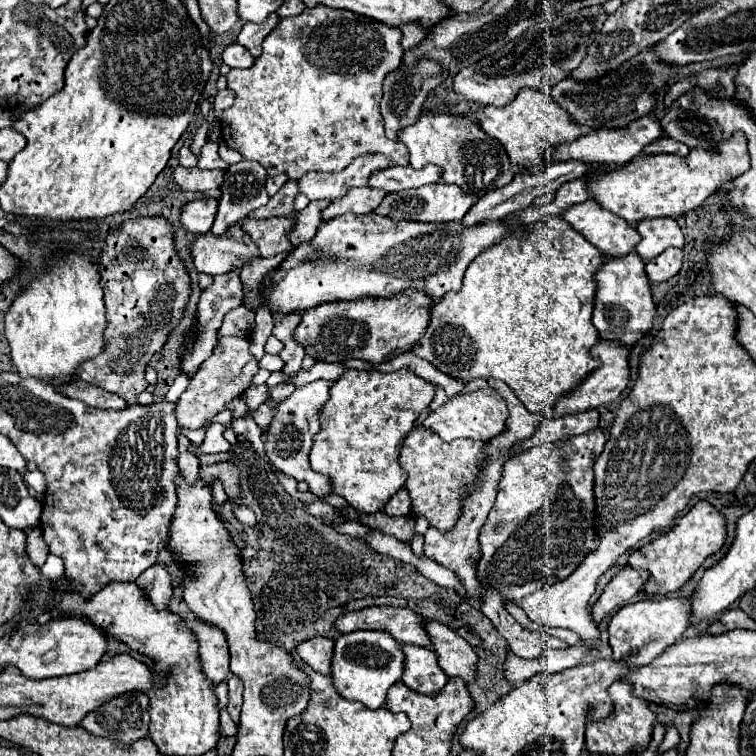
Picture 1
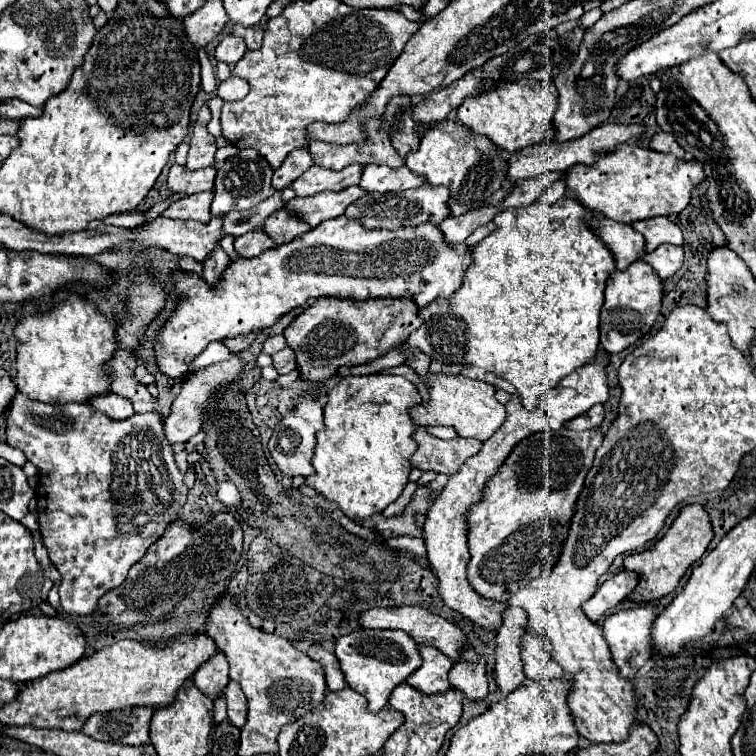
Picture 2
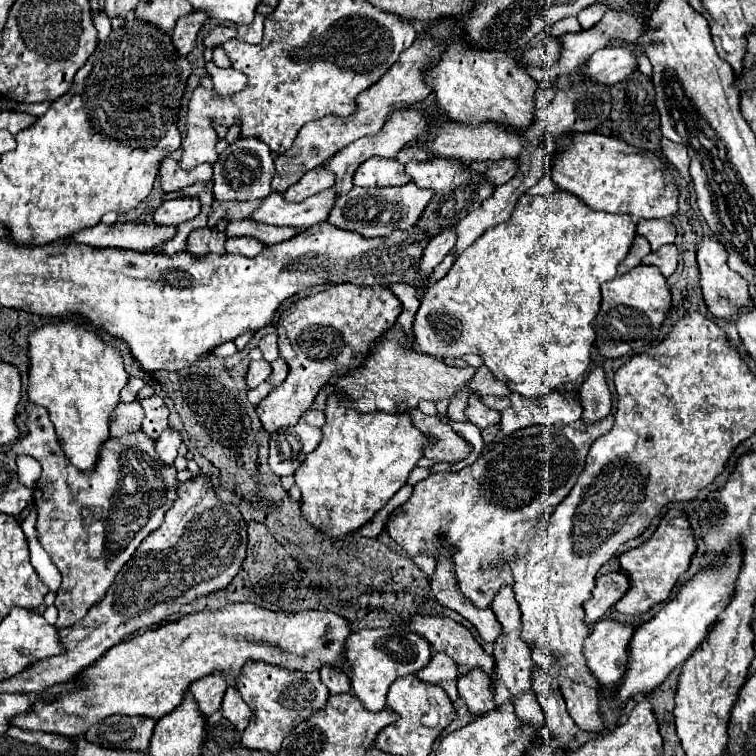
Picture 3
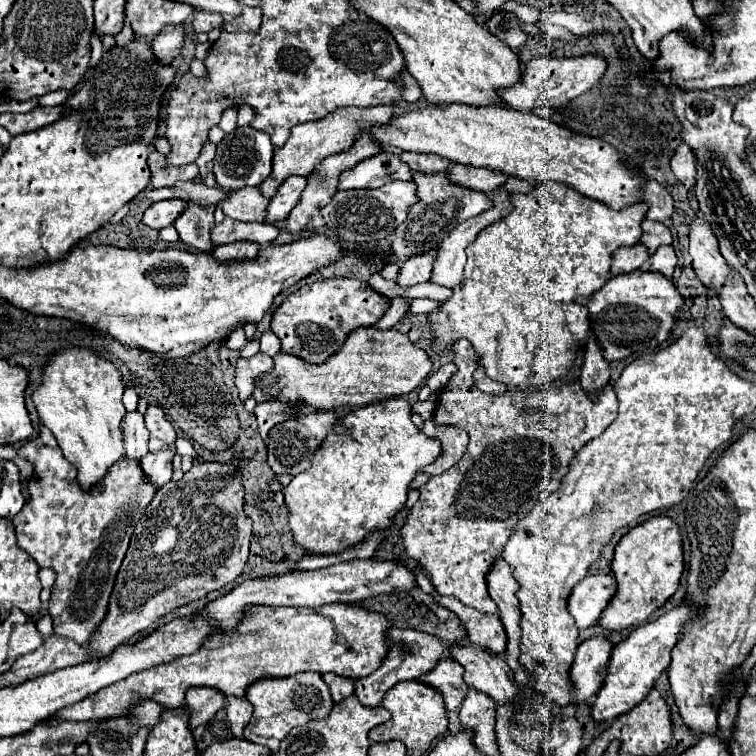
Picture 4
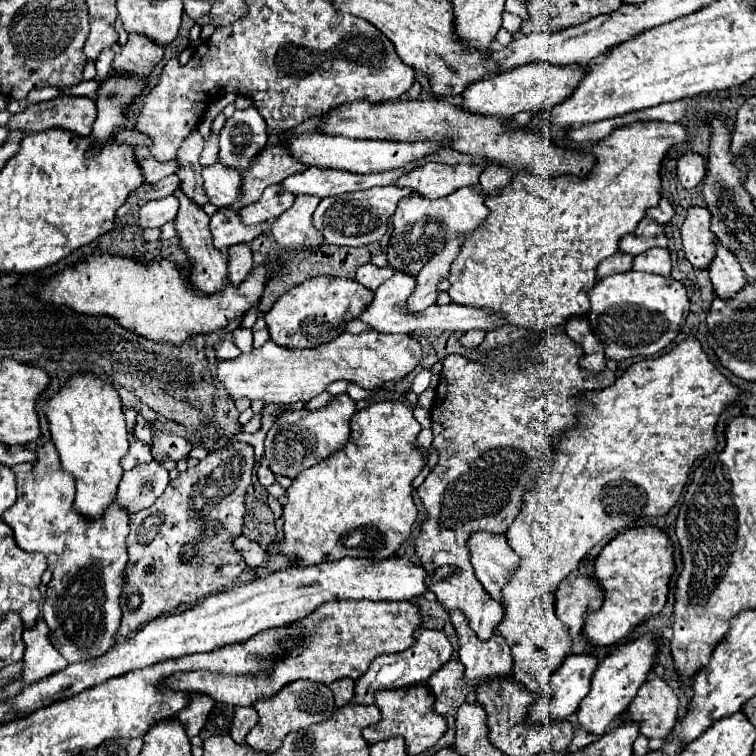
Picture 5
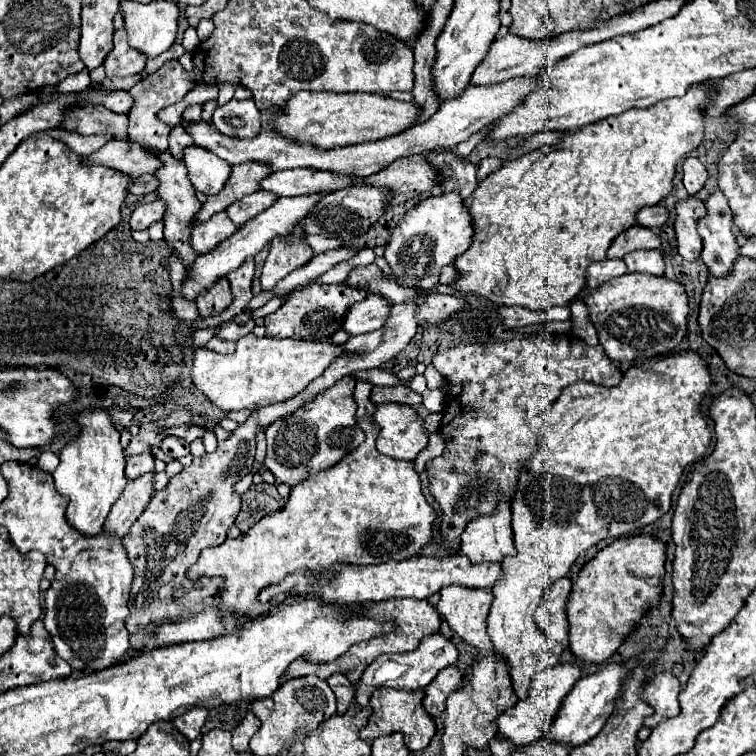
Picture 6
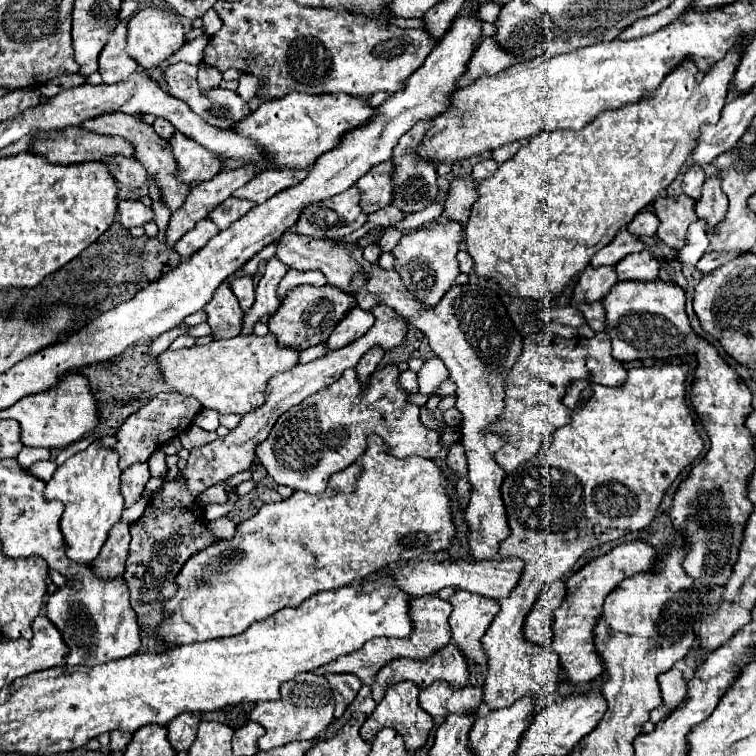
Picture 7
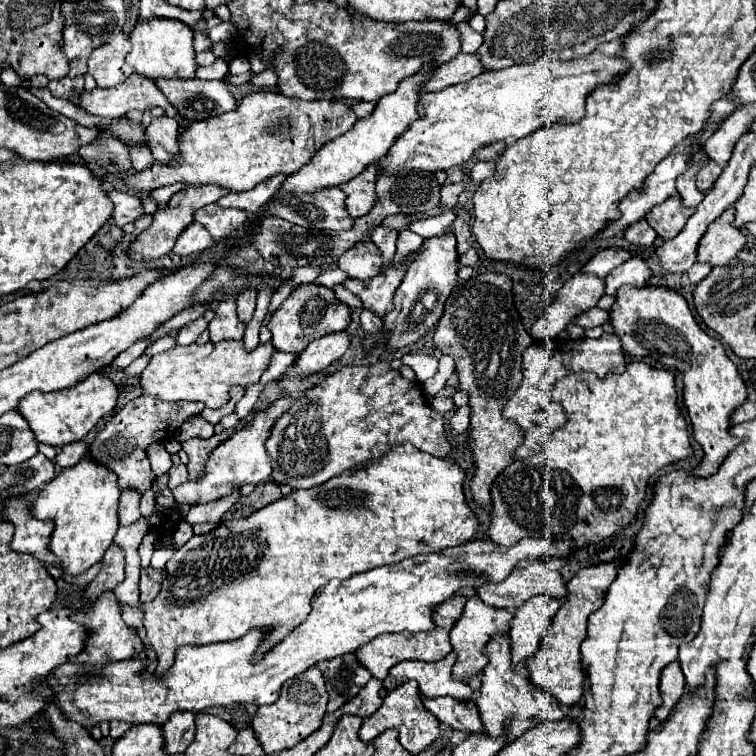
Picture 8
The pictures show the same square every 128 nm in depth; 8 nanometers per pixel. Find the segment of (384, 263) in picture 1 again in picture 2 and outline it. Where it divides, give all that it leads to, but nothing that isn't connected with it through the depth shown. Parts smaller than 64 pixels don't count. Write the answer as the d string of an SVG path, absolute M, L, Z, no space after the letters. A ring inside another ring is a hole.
M340 216L324 220L324 224L304 236L270 248L256 258L232 260L222 272L222 280L214 286L198 274L174 270L172 282L180 302L156 334L156 366L162 374L180 380L210 342L222 342L268 328L286 312L302 306L308 298L348 296L366 300L372 296L390 296L410 298L424 308L434 298L450 296L460 288L464 270L470 264L468 254L470 250L464 244L446 244L440 228L432 224L388 232L366 230L356 220ZM324 246L332 250L324 250Z

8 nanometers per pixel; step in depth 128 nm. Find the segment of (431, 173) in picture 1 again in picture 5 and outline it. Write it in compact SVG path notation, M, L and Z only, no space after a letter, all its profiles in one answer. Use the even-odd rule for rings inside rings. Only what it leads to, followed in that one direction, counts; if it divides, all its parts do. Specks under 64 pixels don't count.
M306 168L304 172L296 172L280 182L280 186L294 196L300 194L312 194L318 198L326 196L336 196L344 192L358 192L358 190L368 190L374 186L388 186L396 178L400 178L408 168L392 170L392 172L378 172L378 174L352 174L352 172L338 172L338 170L328 170L328 168Z

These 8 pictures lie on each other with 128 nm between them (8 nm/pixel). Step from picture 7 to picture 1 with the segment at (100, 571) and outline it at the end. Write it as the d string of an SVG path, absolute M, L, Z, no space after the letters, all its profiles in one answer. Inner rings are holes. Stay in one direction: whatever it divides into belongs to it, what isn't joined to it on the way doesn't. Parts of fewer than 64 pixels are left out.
M226 336L222 338L214 354L202 362L198 372L192 376L188 388L176 402L176 422L182 428L202 428L206 420L214 418L220 410L224 410L234 398L238 398L250 384L252 376L258 372L258 362L248 352L248 338Z

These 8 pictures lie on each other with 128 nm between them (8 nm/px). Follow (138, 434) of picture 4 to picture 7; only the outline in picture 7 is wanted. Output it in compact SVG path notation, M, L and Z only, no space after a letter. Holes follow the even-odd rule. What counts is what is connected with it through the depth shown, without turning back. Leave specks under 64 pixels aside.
M134 464L126 472L122 472L122 496L126 500L126 508L140 500L146 482L150 480L148 464Z

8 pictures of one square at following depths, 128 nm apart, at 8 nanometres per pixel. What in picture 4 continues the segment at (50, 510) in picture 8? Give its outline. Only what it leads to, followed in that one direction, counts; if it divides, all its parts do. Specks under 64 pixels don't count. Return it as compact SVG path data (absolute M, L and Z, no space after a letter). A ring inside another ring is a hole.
M64 348L44 368L42 386L36 388L32 400L40 420L58 440L64 458L76 466L78 484L92 490L108 472L108 468L124 458L124 432L120 422L126 416L122 404L124 384L114 364L92 356L86 348Z

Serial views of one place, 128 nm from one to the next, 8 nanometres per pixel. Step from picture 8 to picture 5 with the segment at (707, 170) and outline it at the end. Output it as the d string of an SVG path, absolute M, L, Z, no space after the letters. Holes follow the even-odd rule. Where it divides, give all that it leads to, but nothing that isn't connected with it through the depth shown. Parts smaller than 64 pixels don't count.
M716 240L714 246L716 246L716 252L708 268L710 280L714 284L714 292L720 298L732 298L746 284L744 270L740 268L740 262L736 260L736 256L732 256L732 252L728 252L728 248L720 244L720 240Z

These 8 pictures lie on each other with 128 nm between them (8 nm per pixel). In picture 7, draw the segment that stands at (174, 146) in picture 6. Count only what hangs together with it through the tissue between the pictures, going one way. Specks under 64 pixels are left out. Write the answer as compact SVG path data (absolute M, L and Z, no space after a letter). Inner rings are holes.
M156 118L156 122L152 124L152 128L154 128L154 132L158 134L158 136L162 136L162 138L170 138L172 136L172 132L174 132L174 126L168 122L168 120L164 120L164 118Z

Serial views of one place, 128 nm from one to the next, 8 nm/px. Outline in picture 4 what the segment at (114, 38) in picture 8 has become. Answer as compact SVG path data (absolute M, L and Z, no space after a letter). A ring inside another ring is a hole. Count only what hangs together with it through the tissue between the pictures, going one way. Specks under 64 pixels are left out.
M182 26L164 28L162 32L158 32L158 36L154 36L154 40L150 42L150 48L152 48L152 54L156 56L156 60L160 60L160 64L166 66L174 60L174 56L178 56L182 40L184 40L182 36L184 36Z

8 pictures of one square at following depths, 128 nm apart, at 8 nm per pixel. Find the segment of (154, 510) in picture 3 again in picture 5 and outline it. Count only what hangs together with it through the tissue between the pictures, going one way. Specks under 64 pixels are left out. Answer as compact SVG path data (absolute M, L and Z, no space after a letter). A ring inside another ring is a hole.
M52 442L44 444L36 450L38 458L34 462L16 464L12 466L12 472L16 474L16 486L18 486L18 498L8 512L4 512L2 520L12 528L16 544L24 552L42 552L48 558L48 568L52 570L52 580L48 584L46 602L44 602L44 620L50 628L50 640L56 646L56 650L70 662L80 660L94 660L100 658L104 652L108 652L116 642L116 632L120 628L120 596L124 590L124 584L128 582L126 576L126 564L128 564L128 516L122 512L116 504L112 504L102 518L90 522L82 518L78 512L74 512L74 478L60 470L58 452Z

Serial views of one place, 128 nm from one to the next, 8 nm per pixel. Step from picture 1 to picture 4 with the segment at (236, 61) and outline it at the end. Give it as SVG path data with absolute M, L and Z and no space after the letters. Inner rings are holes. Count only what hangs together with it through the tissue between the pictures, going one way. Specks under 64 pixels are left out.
M194 10L194 20L192 20L194 32L210 32L212 28L220 28L220 24L222 24L222 16L216 16L214 12Z

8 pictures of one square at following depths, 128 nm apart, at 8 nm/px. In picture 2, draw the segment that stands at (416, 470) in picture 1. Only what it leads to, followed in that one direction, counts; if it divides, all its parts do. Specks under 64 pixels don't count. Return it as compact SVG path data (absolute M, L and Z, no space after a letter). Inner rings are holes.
M416 426L414 440L418 450L412 454L412 466L420 470L436 470L440 474L456 474L460 466L480 450L480 442L474 438L440 440L428 434L426 426Z

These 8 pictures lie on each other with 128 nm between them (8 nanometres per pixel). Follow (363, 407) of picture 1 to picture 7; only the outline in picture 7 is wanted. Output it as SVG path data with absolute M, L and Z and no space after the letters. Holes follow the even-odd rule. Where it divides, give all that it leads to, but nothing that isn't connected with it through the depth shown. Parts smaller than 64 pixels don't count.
M376 346L376 348L370 348L370 350L360 358L360 362L358 362L358 366L356 366L356 372L358 372L360 380L366 380L366 378L376 370L378 362L382 360L382 356L384 356L384 350L380 350L380 346ZM370 436L366 454L352 466L332 474L328 488L322 494L312 496L306 492L294 492L286 500L264 504L256 516L236 526L234 538L216 540L208 548L196 552L196 556L188 558L182 572L176 576L176 596L162 604L162 612L168 612L168 616L154 628L142 628L142 632L156 638L166 648L236 636L252 622L264 620L284 606L300 606L316 592L340 588L354 580L360 582L366 576L396 564L412 564L424 552L446 550L456 538L452 502L446 492L448 484L448 478L434 460L420 456L396 458L386 452L382 438Z

